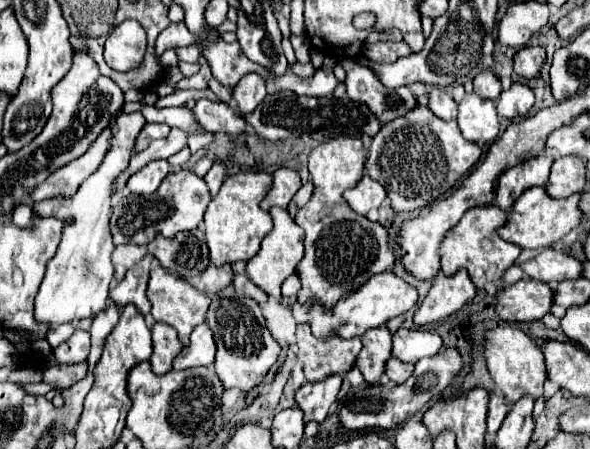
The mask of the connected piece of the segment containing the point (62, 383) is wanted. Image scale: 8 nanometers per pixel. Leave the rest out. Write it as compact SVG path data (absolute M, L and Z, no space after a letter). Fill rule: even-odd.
M87 361L79 365L51 365L43 371L43 381L49 385L57 385L61 389L77 383L87 373Z

